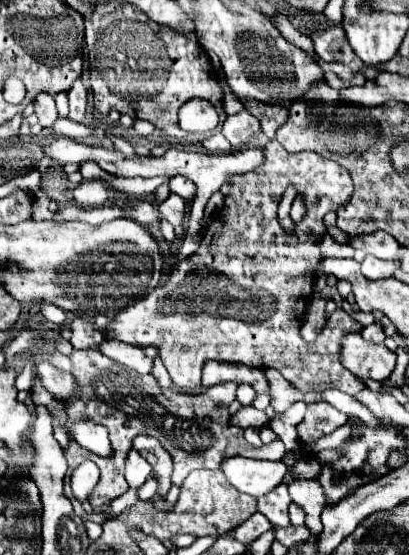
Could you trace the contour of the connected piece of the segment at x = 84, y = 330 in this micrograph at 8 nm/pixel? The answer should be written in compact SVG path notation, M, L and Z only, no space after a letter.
M76 316L70 324L72 328L72 346L76 350L88 350L88 348L98 348L101 342L104 340L105 335L102 330L94 328L92 322L88 322L86 318L80 318Z

